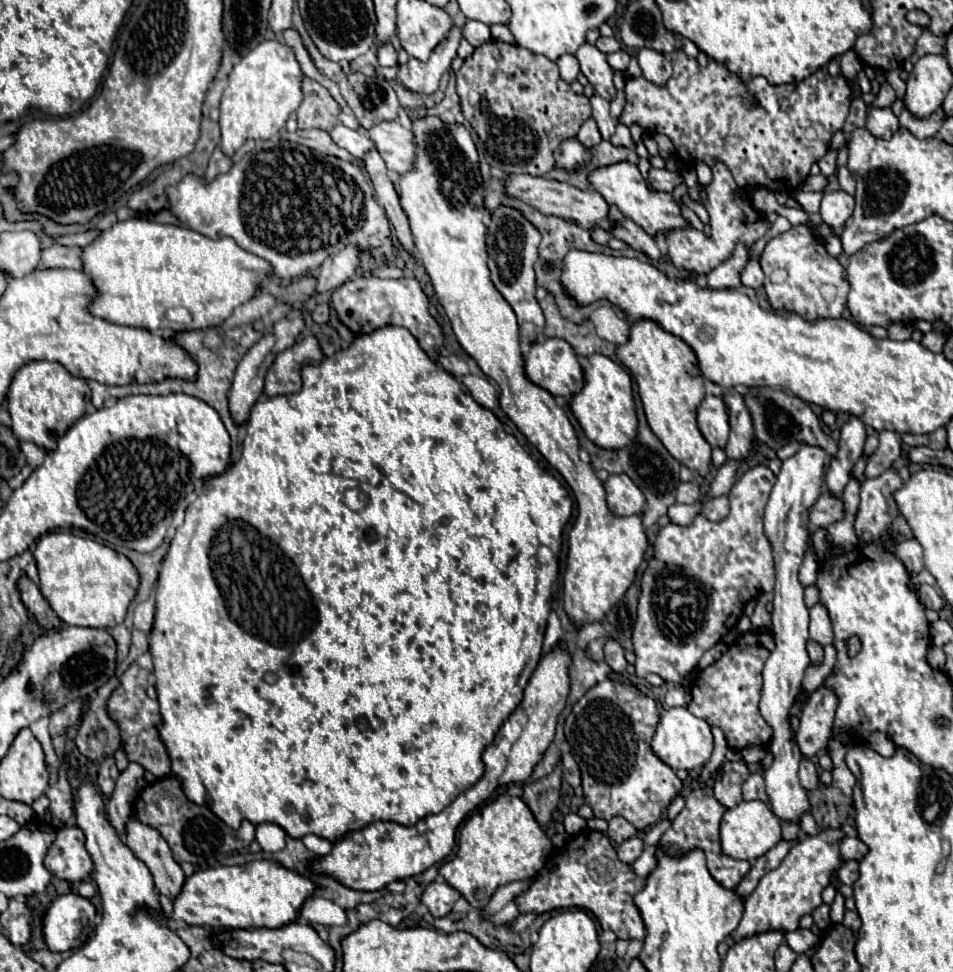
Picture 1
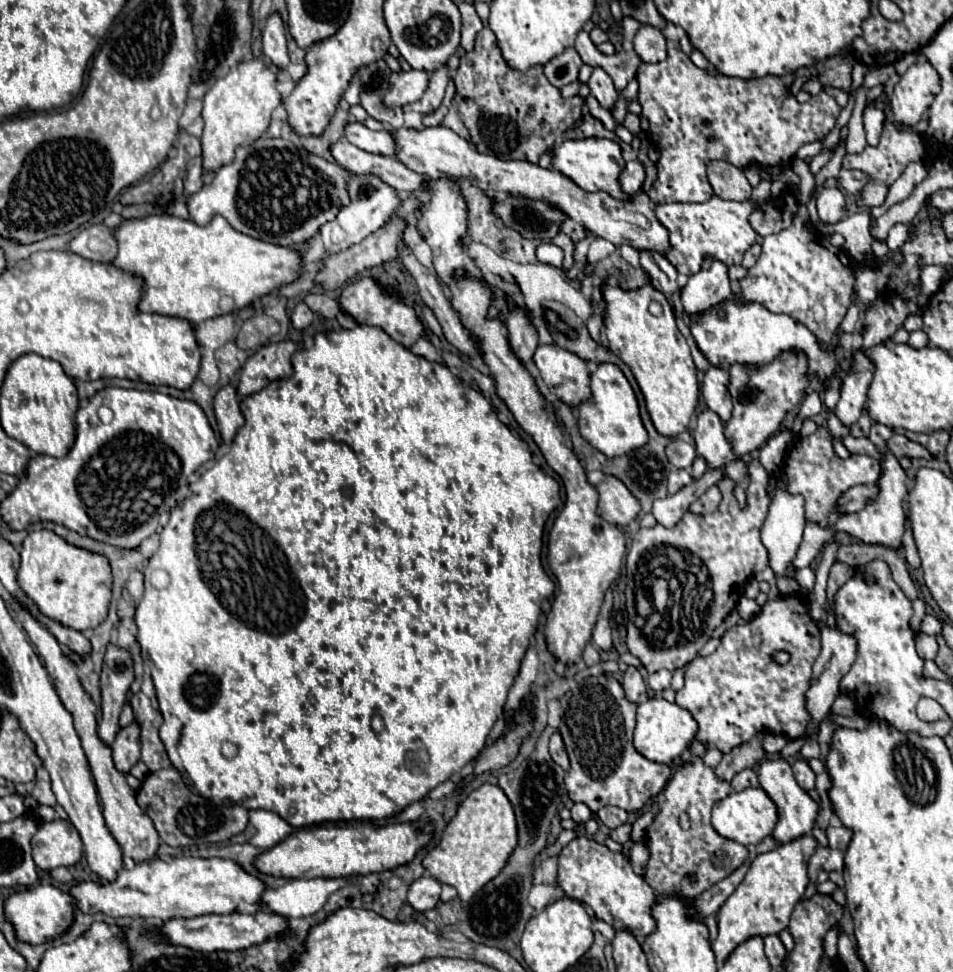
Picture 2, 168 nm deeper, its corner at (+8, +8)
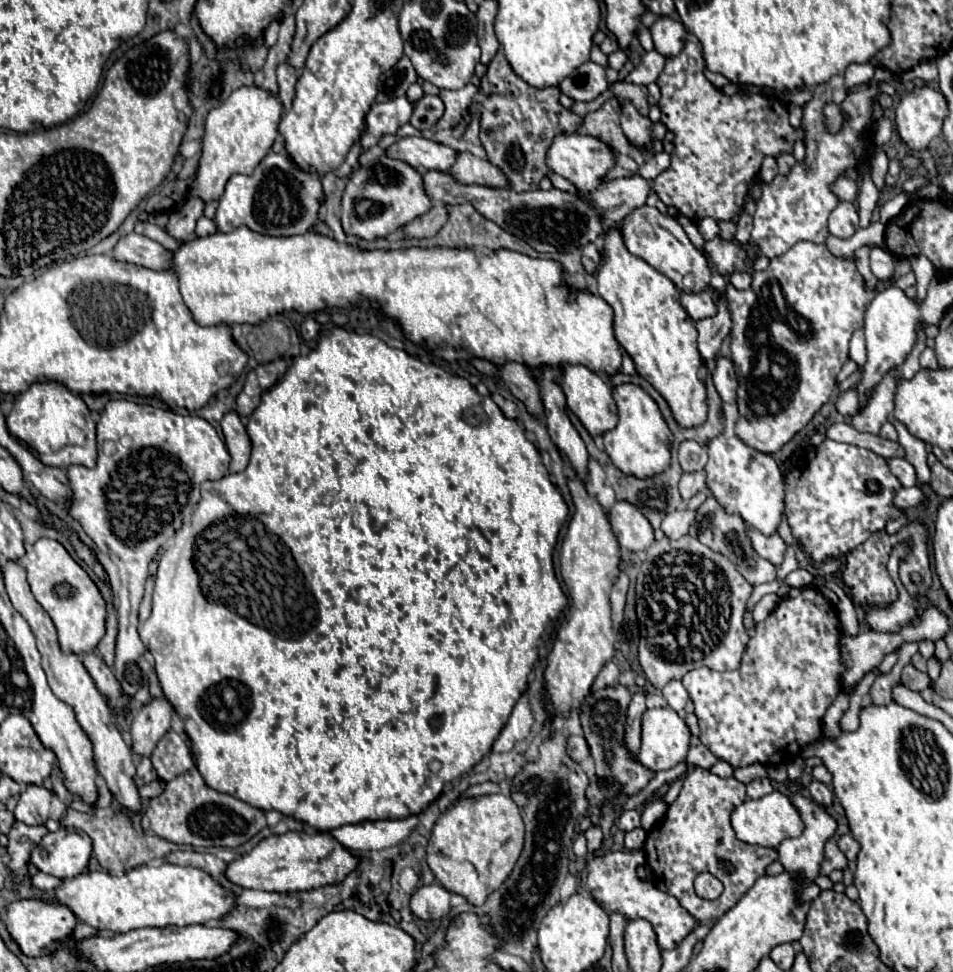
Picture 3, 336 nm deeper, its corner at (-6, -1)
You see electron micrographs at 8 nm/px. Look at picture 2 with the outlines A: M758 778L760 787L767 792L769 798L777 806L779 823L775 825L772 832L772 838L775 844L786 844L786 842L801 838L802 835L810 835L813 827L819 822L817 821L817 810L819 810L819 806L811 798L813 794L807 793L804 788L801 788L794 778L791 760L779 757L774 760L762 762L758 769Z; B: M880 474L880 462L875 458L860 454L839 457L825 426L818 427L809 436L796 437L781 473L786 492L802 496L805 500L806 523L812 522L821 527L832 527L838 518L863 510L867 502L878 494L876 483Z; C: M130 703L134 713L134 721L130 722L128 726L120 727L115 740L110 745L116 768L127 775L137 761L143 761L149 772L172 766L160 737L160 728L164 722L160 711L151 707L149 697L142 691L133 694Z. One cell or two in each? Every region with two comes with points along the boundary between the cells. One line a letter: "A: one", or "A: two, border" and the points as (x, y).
A: one
B: two, border (875, 484), (859, 484), (849, 488), (837, 501), (837, 508), (844, 514)
C: two, border (134, 721), (140, 726), (140, 760)

